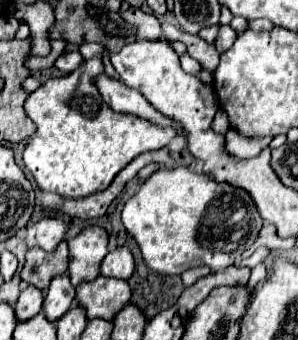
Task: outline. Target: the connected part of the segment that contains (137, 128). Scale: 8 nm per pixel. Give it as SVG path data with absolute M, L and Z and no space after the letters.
M94 56L84 60L72 74L46 80L26 98L24 110L38 130L24 150L24 164L44 192L64 198L84 198L102 192L128 162L142 152L168 146L176 136L176 128L172 126L160 128L150 120L112 112L92 86L92 78L102 70L102 56Z

